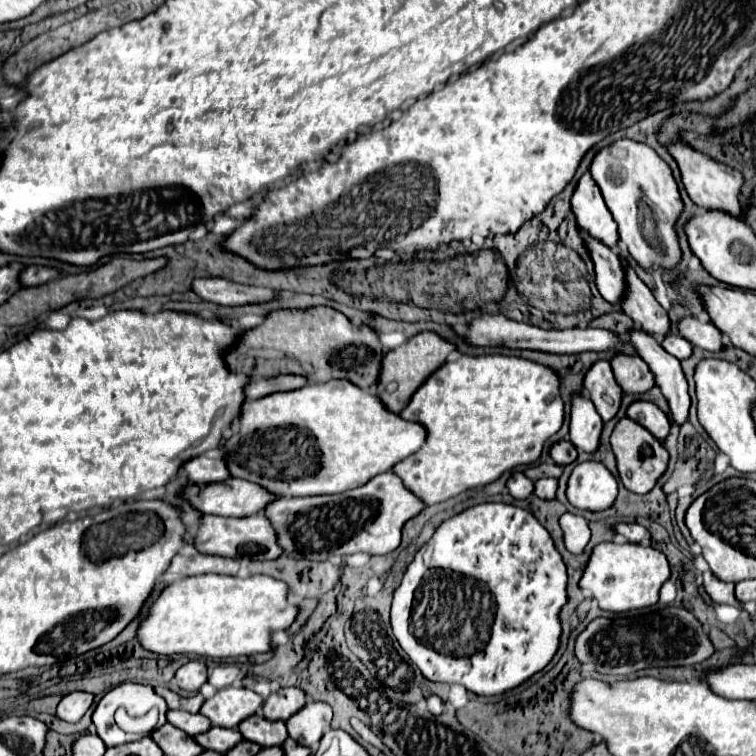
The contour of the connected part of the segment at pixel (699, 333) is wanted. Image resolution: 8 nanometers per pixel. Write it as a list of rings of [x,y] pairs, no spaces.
[[[684,317],[678,321],[678,331],[684,339],[688,339],[692,345],[702,347],[706,351],[720,351],[724,347],[722,333],[712,323],[700,323],[694,317]]]

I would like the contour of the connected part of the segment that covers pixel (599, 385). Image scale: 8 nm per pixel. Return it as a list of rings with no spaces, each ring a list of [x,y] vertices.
[[[600,359],[586,371],[584,389],[590,395],[590,399],[594,401],[596,411],[600,413],[600,417],[604,421],[610,421],[618,413],[622,391],[614,379],[610,361]]]

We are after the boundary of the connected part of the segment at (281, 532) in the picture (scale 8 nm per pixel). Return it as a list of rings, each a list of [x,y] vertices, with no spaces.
[[[382,473],[372,477],[362,487],[340,495],[274,499],[264,507],[264,515],[276,531],[278,545],[286,557],[304,557],[326,561],[330,555],[386,555],[400,545],[402,525],[424,509],[420,501],[400,483],[396,475]]]

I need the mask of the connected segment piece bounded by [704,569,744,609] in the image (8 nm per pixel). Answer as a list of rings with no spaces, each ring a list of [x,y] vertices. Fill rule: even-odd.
[[[708,569],[704,571],[704,589],[706,593],[712,597],[712,601],[716,603],[726,603],[738,609],[744,609],[744,603],[740,603],[734,595],[734,583],[724,583],[718,577],[714,577],[714,573]]]

